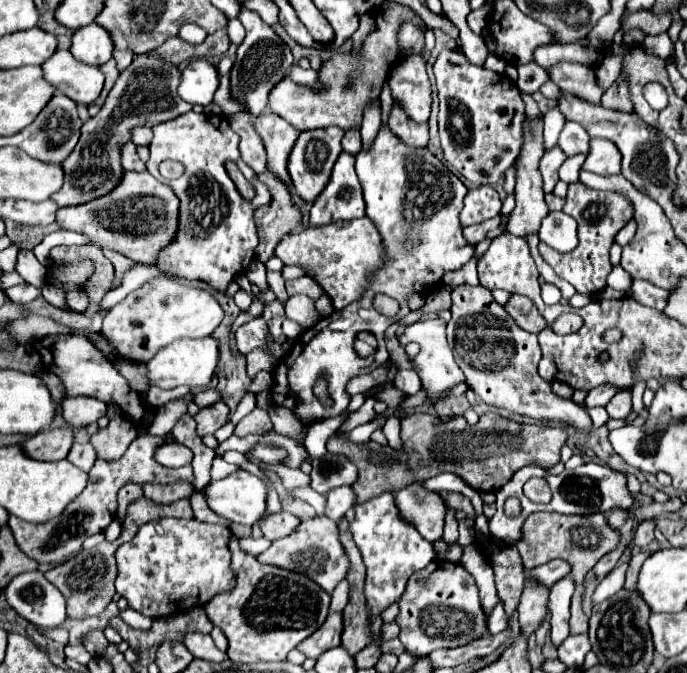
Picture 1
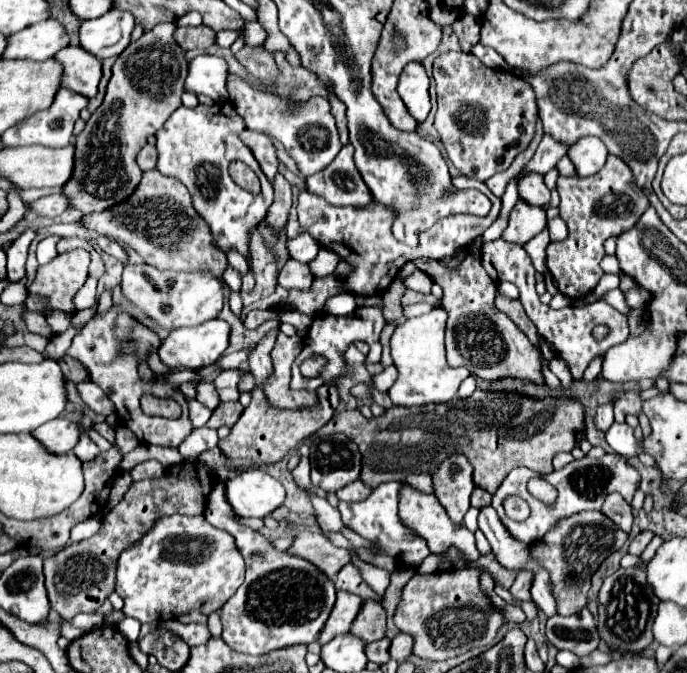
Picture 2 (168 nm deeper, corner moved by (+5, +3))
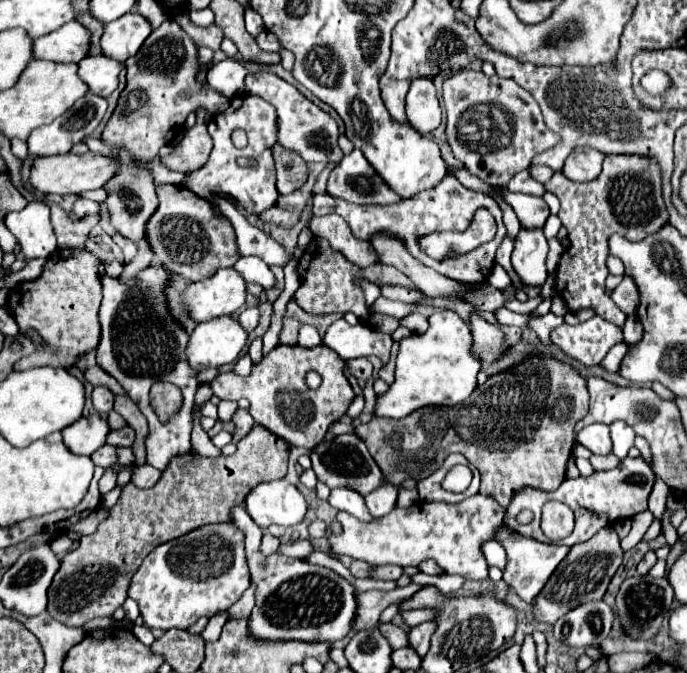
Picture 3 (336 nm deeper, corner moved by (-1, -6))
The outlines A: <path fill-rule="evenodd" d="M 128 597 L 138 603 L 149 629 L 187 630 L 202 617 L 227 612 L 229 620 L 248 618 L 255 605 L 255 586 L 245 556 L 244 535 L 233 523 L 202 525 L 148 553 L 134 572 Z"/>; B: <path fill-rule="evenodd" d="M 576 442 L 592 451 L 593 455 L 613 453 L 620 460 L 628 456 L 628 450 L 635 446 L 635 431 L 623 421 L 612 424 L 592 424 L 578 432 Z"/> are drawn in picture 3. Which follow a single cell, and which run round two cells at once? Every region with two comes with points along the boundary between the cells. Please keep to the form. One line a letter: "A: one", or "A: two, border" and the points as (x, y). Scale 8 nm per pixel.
A: two, border (251, 583), (238, 598), (227, 611)
B: two, border (609, 424), (609, 437), (612, 444), (611, 451)

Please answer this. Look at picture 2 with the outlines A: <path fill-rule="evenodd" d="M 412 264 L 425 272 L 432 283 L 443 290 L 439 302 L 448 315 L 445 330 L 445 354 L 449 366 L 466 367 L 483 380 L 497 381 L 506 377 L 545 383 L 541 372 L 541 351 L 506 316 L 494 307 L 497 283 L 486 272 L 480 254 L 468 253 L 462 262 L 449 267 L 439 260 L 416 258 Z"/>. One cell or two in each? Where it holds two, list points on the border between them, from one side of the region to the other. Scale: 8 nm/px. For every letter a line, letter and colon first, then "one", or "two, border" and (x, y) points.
A: one

